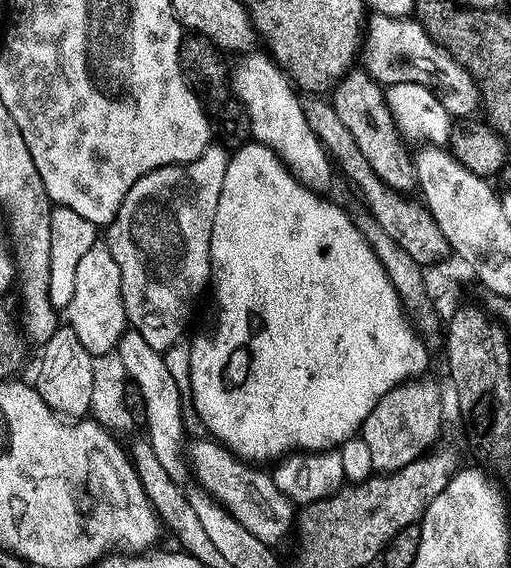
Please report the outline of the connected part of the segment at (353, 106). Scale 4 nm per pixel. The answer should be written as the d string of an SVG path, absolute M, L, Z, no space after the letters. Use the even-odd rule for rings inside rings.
M352 69L337 84L329 102L335 107L338 117L352 134L354 150L363 154L368 170L381 179L391 190L407 191L415 179L409 162L409 153L403 149L405 140L399 134L393 113L387 104L387 92L366 71Z

